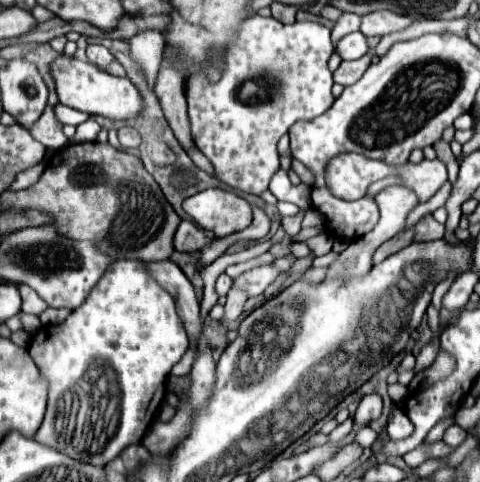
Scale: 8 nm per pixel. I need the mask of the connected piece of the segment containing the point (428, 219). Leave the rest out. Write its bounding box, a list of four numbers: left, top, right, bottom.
[416,214,444,242]

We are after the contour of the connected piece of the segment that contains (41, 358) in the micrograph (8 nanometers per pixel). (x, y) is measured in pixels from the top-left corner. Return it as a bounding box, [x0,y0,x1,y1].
[28,260,188,466]

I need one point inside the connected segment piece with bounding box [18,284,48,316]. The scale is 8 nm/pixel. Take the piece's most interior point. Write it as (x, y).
(31, 303)

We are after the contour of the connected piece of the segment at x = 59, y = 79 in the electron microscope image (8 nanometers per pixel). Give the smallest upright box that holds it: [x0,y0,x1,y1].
[50,56,142,120]

